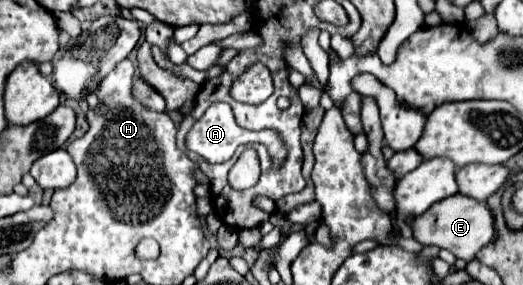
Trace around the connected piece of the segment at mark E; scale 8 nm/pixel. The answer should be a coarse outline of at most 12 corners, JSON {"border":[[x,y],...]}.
{"border":[[454,194],[412,224],[424,246],[470,262],[496,236],[484,200]]}

